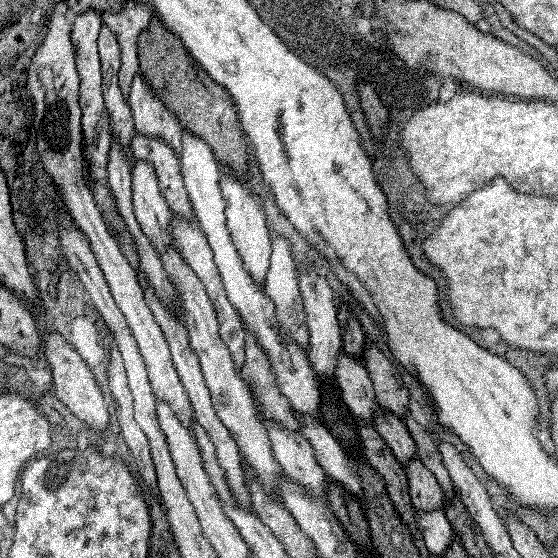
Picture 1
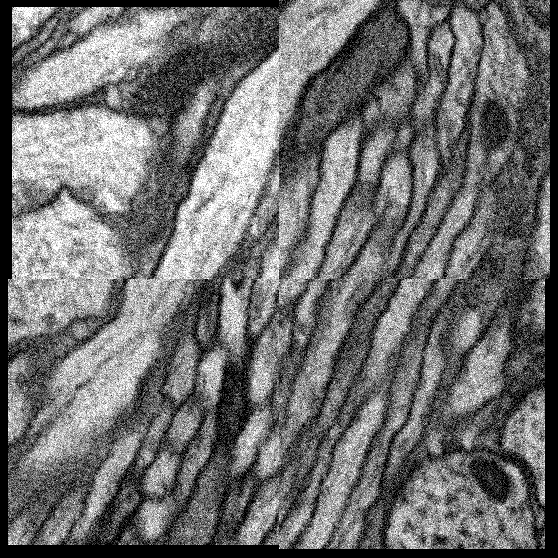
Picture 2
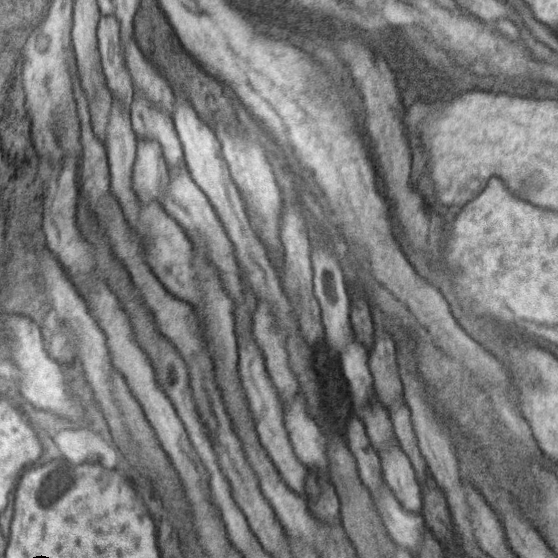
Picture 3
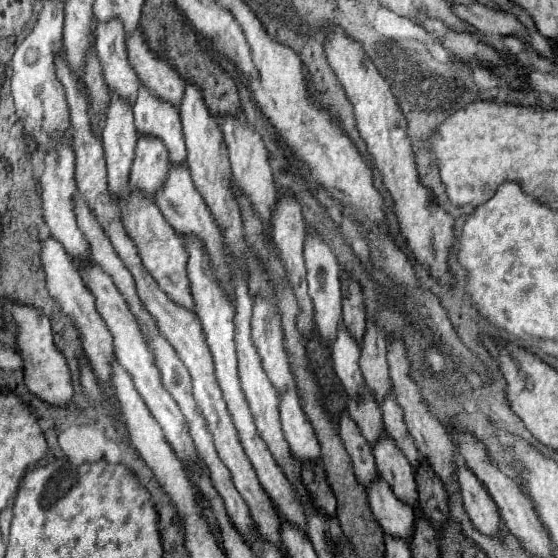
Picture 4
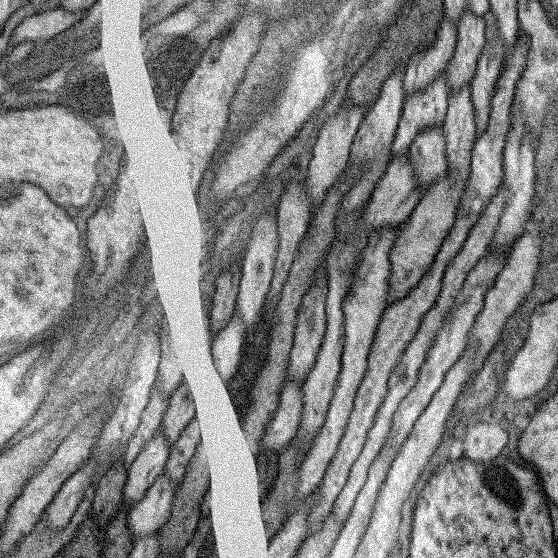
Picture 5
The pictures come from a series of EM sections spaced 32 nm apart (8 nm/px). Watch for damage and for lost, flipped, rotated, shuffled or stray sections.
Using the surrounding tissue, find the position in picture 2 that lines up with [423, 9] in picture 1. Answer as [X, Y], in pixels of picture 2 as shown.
[140, 15]

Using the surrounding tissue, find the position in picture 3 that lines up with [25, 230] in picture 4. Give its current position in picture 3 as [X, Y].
[21, 240]

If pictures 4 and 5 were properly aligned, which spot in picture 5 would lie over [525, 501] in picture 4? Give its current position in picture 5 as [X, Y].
[15, 504]

